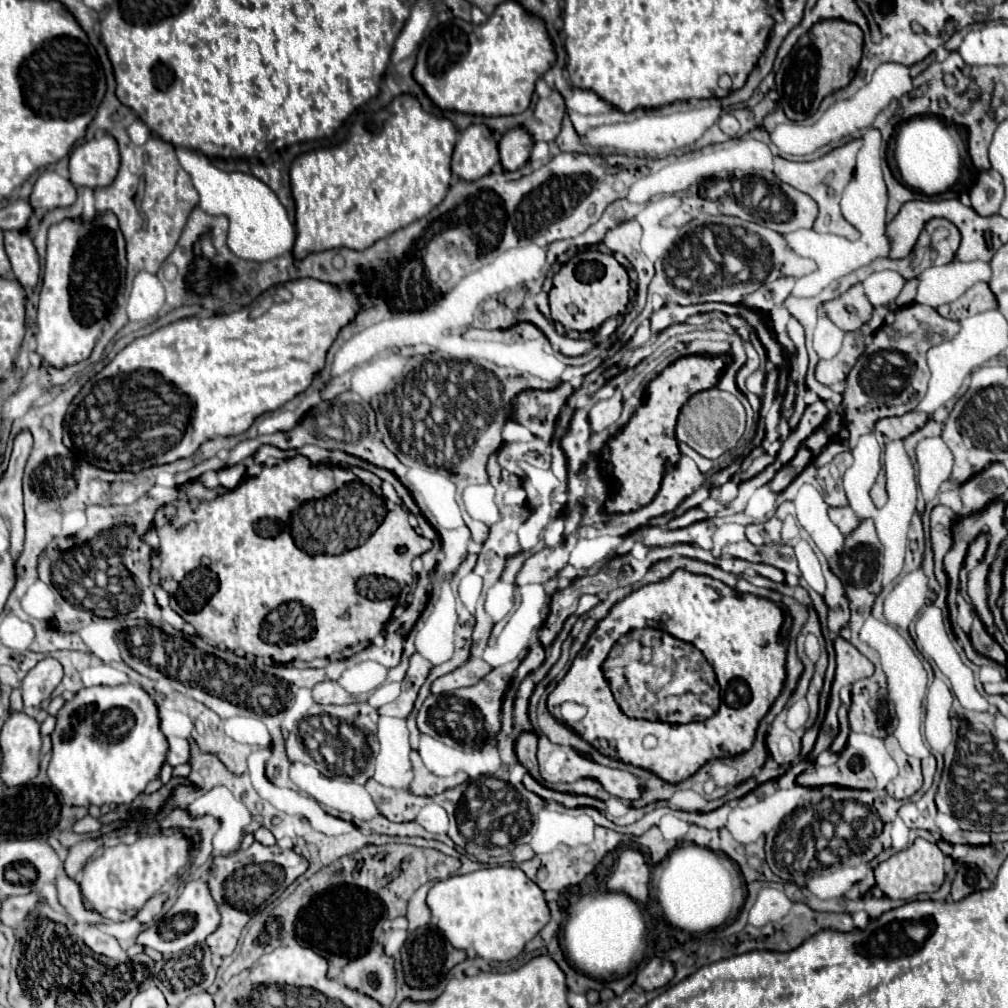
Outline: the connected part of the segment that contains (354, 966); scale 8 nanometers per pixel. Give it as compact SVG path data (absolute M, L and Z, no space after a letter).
M379 951L367 953L347 963L347 967L341 973L341 981L347 987L353 987L353 991L361 991L363 995L369 995L383 1007L389 1007L389 1003L395 997L393 959Z

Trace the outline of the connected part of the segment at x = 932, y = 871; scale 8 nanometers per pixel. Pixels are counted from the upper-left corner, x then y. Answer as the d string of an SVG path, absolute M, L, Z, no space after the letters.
M915 839L915 843L909 849L879 863L875 869L875 879L877 887L891 899L909 901L919 893L933 893L941 887L945 879L945 855L935 843L929 843L925 839Z

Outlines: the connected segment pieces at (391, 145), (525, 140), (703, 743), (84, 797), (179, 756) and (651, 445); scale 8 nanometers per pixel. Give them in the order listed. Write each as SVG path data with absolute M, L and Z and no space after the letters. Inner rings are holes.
M409 95L395 97L387 107L375 113L361 113L351 125L349 137L331 149L319 149L299 155L291 165L291 195L295 199L297 239L293 257L305 259L313 251L329 247L349 247L363 251L387 235L425 217L445 197L451 181L451 153L457 141L457 129L449 119L439 119L421 109Z
M517 127L517 129L507 131L499 139L499 157L501 157L503 169L517 171L519 167L523 167L529 159L531 145L533 145L533 141L525 129Z
M677 569L671 577L659 581L659 583L645 585L639 591L633 591L629 597L619 601L605 619L601 619L597 623L595 631L591 633L591 637L585 643L585 647L581 649L581 653L575 657L565 679L549 695L547 705L549 705L549 711L553 713L553 717L557 717L559 721L563 721L563 715L561 715L563 703L571 701L571 703L587 707L587 713L581 721L569 723L569 727L575 733L579 733L585 741L589 741L597 751L601 751L607 757L613 757L613 759L619 757L623 763L631 763L635 767L653 771L667 783L679 783L679 781L691 777L693 773L697 773L711 759L733 757L733 755L739 755L739 753L745 753L751 749L759 721L767 715L767 711L771 709L771 705L783 691L783 683L787 677L785 639L787 639L785 613L777 603L755 597L755 595L739 593L713 577L695 575L685 569ZM645 627L665 629L669 635L695 645L705 655L705 659L711 663L711 667L717 675L717 681L721 685L721 709L717 715L713 715L701 723L671 725L671 723L663 723L663 721L631 719L621 711L621 707L617 707L617 701L613 699L613 693L609 689L609 681L603 675L603 663L605 663L613 643L617 643L617 639L621 639L621 635L635 631L635 629L645 629ZM649 737L653 737L655 743L647 743Z
M135 683L119 687L89 687L75 693L71 701L57 713L57 727L51 735L53 755L49 763L49 779L69 805L111 805L131 803L147 783L153 781L163 765L167 741L159 729L159 717L153 699Z
M167 735L166 737L169 749L165 763L172 767L187 763L189 760L189 753L187 753L187 738L177 735Z
M687 355L671 363L659 377L655 377L645 393L641 407L635 411L627 427L613 437L603 449L601 465L607 467L609 479L613 479L613 495L607 501L607 511L629 513L645 507L659 491L665 469L679 459L679 443L675 437L677 413L699 391L717 385L721 371L729 365L729 355Z

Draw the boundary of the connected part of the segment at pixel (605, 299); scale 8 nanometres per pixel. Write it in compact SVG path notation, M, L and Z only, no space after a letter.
M595 251L595 259L591 267L593 267L591 277L583 279L577 277L575 261L567 261L553 277L553 287L549 291L551 317L555 323L561 323L565 329L575 329L579 333L597 331L603 321L623 313L629 303L629 275L613 255Z

